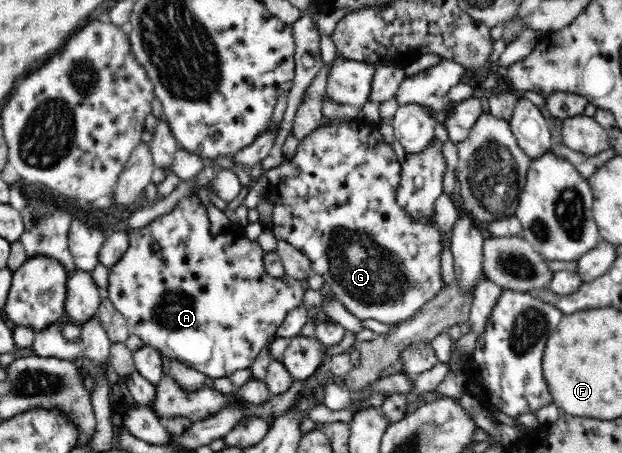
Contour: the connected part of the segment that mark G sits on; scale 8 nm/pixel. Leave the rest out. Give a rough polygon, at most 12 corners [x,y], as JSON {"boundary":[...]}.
{"boundary":[[364,118],[266,172],[269,228],[360,320],[445,287],[443,234],[395,202]]}

